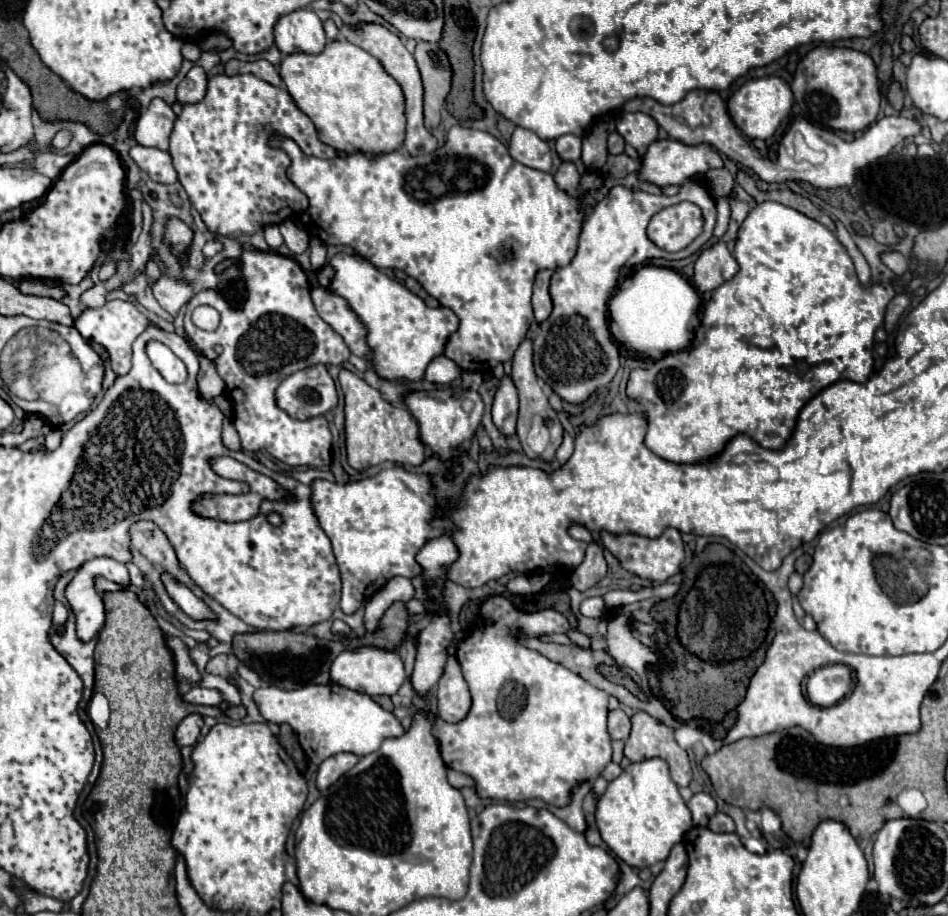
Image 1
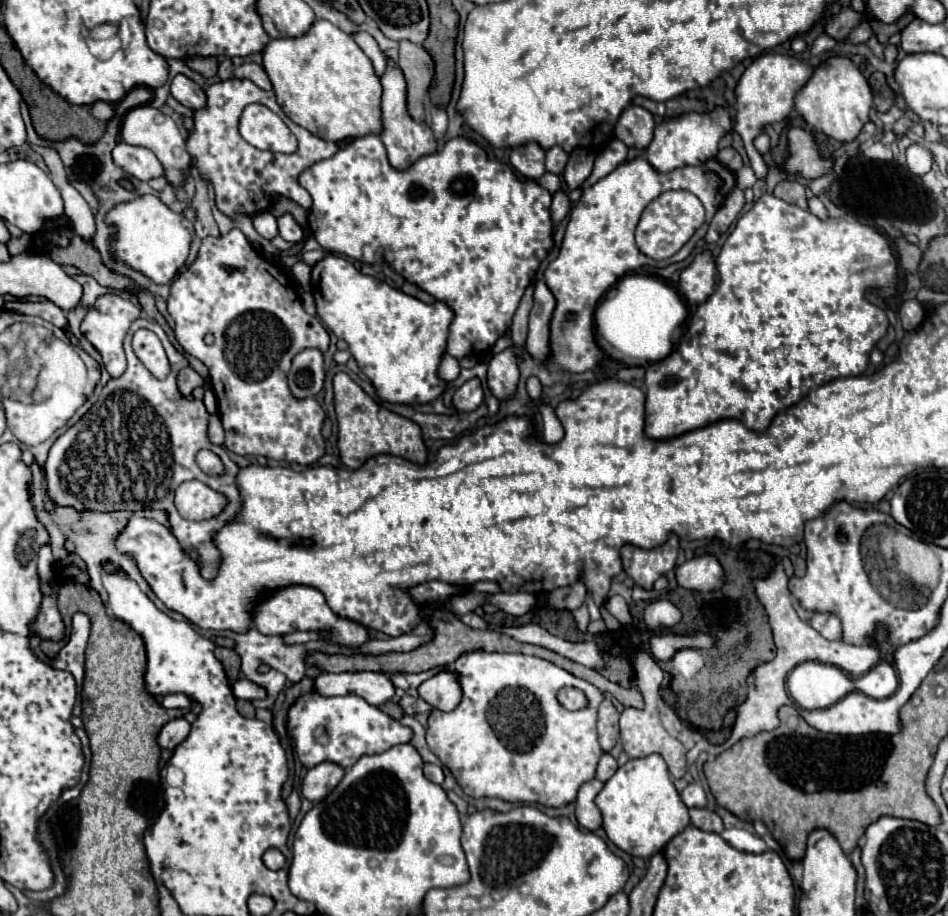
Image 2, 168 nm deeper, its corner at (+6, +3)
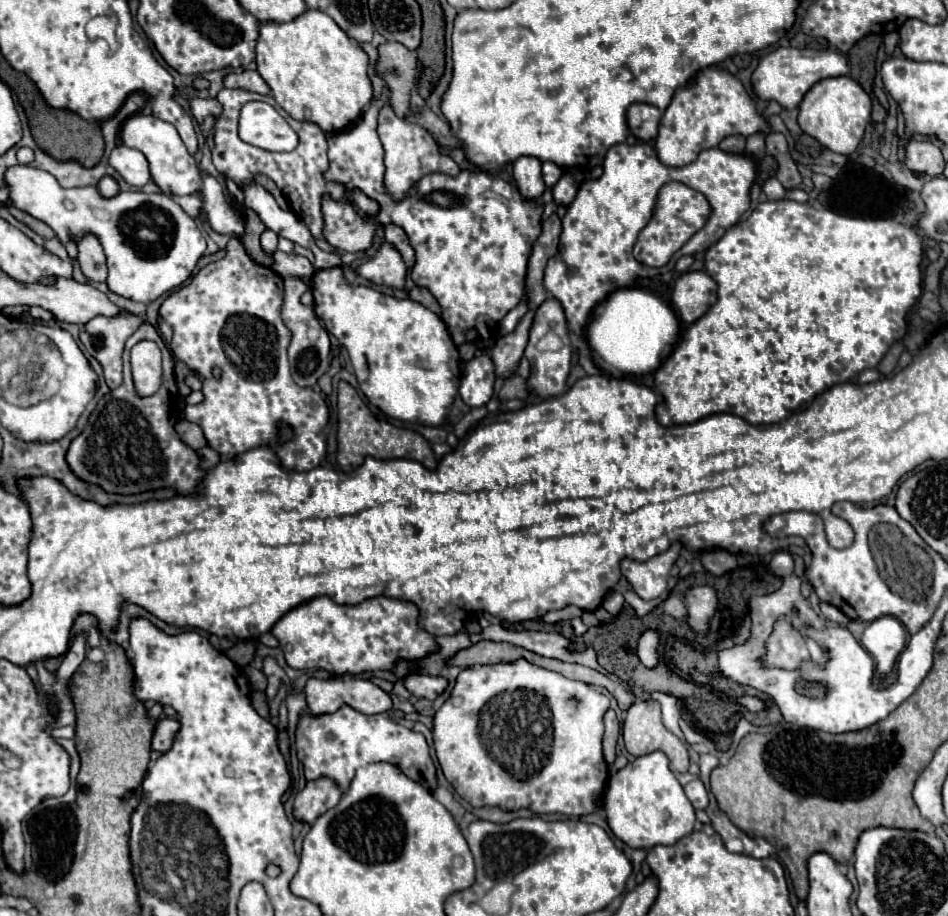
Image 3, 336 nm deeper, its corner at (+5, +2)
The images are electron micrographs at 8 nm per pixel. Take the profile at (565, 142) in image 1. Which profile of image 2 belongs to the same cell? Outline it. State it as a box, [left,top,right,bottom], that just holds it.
[546,147,568,175]

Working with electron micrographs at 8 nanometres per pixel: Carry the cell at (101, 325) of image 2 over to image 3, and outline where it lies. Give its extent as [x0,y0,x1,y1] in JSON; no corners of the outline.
[79,310,141,390]

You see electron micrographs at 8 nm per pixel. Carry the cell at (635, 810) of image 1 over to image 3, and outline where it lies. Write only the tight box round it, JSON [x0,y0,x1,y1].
[603,752,695,850]

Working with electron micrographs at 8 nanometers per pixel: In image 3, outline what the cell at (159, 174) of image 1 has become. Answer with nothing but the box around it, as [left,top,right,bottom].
[109,146,151,186]

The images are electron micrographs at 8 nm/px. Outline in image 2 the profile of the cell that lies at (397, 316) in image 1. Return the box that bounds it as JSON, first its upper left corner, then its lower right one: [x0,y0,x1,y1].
[312,255,454,405]

